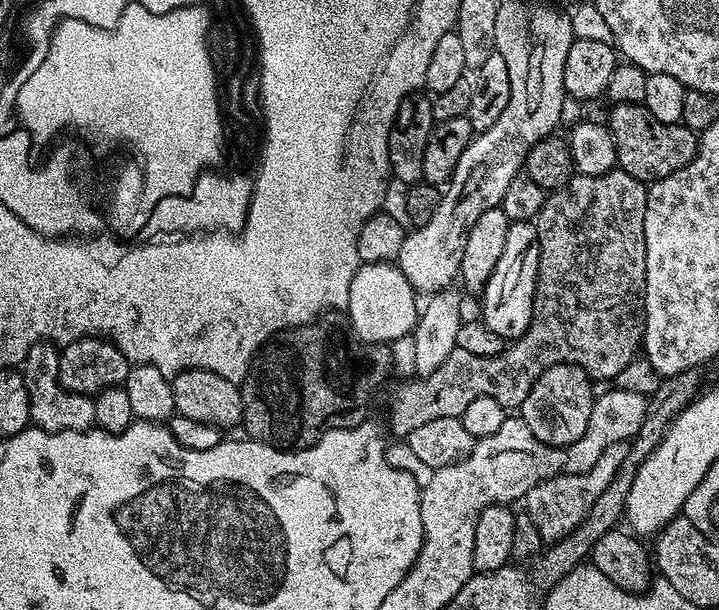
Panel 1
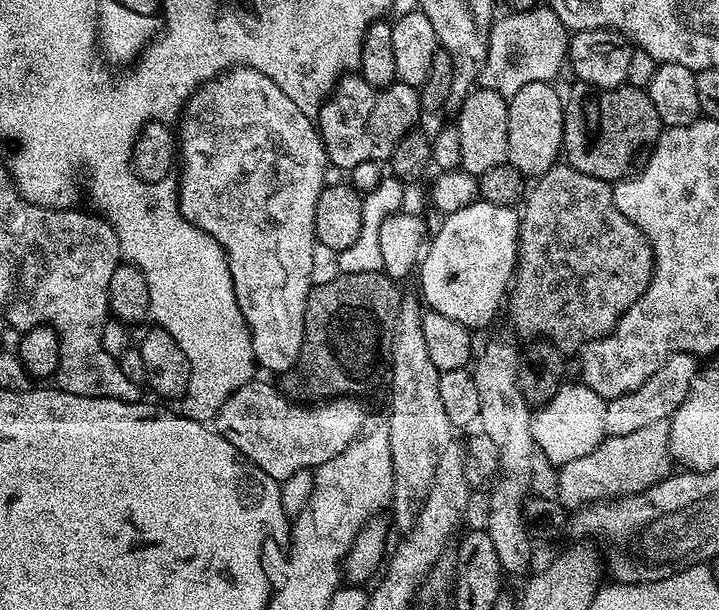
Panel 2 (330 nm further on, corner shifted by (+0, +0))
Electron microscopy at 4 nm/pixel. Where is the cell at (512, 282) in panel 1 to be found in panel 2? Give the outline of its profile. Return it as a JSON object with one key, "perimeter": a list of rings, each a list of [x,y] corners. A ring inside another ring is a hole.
{"perimeter":[[[477,199],[476,203],[466,206],[465,208],[457,208],[449,211],[448,216],[444,220],[444,225],[436,232],[436,237],[427,245],[426,251],[423,253],[422,259],[418,265],[418,275],[420,274],[420,292],[419,295],[424,295],[423,303],[427,305],[429,309],[438,314],[446,314],[446,318],[454,318],[454,322],[462,322],[462,326],[466,326],[470,330],[477,330],[476,328],[484,328],[492,319],[496,316],[496,311],[501,311],[502,305],[506,300],[506,293],[509,291],[510,285],[514,280],[514,273],[516,270],[516,261],[518,259],[518,253],[520,250],[520,216],[518,215],[515,207],[508,207],[506,205],[494,205],[490,202]]]}

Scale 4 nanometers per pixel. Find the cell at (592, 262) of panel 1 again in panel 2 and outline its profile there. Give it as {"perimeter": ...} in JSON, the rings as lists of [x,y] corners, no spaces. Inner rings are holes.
{"perimeter":[[[558,162],[533,184],[532,193],[530,188],[522,204],[520,250],[506,312],[508,308],[518,335],[547,338],[561,354],[576,354],[585,344],[615,330],[626,310],[642,298],[652,278],[651,244],[644,231],[614,206],[609,181],[582,174],[567,162]]]}

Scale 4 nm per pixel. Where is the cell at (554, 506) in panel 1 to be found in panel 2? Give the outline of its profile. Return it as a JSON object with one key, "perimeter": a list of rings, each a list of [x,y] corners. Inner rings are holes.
{"perimeter":[[[668,420],[653,422],[650,426],[642,426],[642,430],[634,430],[631,434],[626,434],[625,436],[608,436],[594,450],[590,450],[590,454],[582,454],[582,458],[574,458],[574,462],[566,462],[565,464],[559,465],[557,472],[560,473],[556,476],[556,493],[554,493],[555,499],[559,501],[565,509],[579,510],[587,508],[589,504],[599,504],[601,500],[614,500],[618,496],[630,496],[634,492],[642,492],[645,488],[650,487],[652,484],[656,484],[658,481],[666,479],[667,476],[673,475],[674,461],[672,453],[668,451],[669,446],[670,423]]]}

